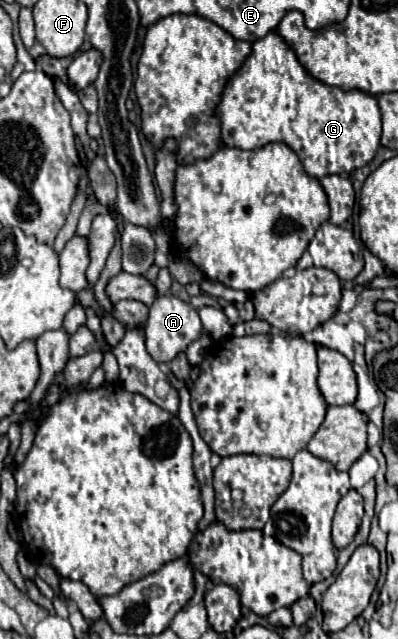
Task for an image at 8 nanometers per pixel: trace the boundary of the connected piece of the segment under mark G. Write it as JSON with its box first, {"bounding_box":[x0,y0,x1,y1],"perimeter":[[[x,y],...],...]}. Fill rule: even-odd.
{"bounding_box":[214,30,382,178],"perimeter":[[[276,30],[252,42],[250,56],[228,78],[220,102],[214,108],[214,116],[220,120],[222,144],[240,150],[254,150],[270,142],[284,142],[300,156],[306,172],[314,178],[322,178],[324,174],[350,176],[356,168],[366,166],[380,146],[382,132],[376,96],[364,90],[342,90],[312,78],[298,62],[294,48]]]}

